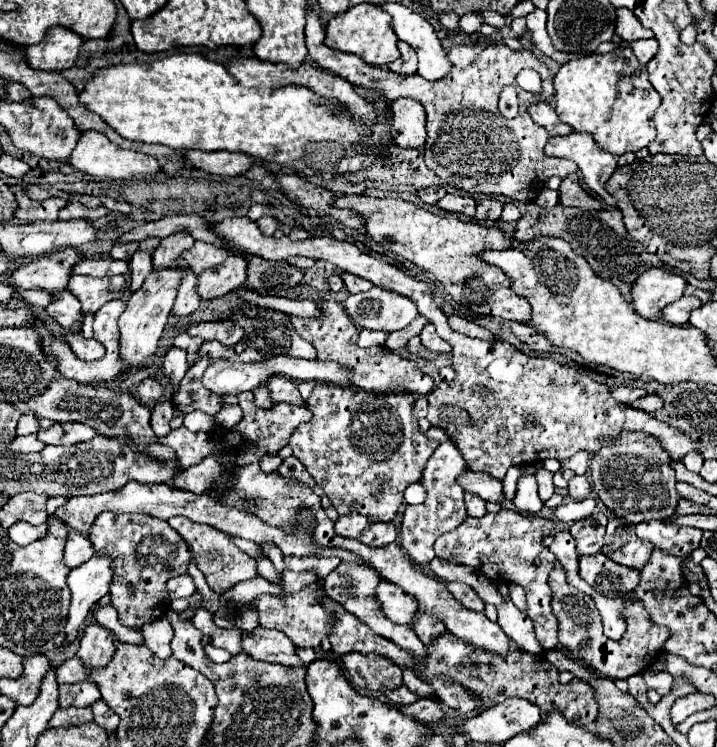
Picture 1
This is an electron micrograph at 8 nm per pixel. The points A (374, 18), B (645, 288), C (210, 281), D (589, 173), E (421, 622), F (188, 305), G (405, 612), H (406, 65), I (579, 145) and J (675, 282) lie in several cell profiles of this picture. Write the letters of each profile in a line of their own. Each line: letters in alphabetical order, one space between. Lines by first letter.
A
B J
C
D I
E
F
G
H

